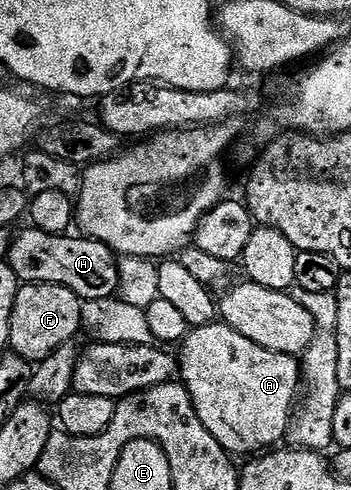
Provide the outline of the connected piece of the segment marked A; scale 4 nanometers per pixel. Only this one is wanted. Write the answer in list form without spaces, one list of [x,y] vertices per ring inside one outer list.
[[[217,321],[205,327],[191,328],[184,342],[179,344],[178,379],[190,393],[198,421],[206,425],[214,441],[233,457],[252,457],[275,448],[279,444],[276,442],[289,434],[298,403],[296,390],[302,387],[302,363],[297,356],[262,349],[262,345],[254,345],[250,337],[242,337],[242,333],[230,329],[227,323]]]

